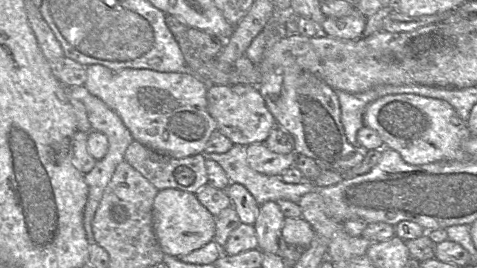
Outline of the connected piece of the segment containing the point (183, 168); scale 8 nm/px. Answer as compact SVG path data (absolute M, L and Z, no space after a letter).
M133 140L125 151L124 161L130 164L159 191L173 188L196 194L208 182L205 166L206 156L203 153L177 159L158 153Z

